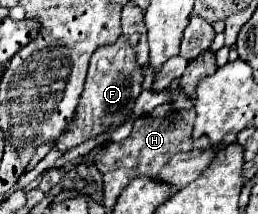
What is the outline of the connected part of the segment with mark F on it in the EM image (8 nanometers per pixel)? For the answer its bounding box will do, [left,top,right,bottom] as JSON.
[54,36,144,154]

